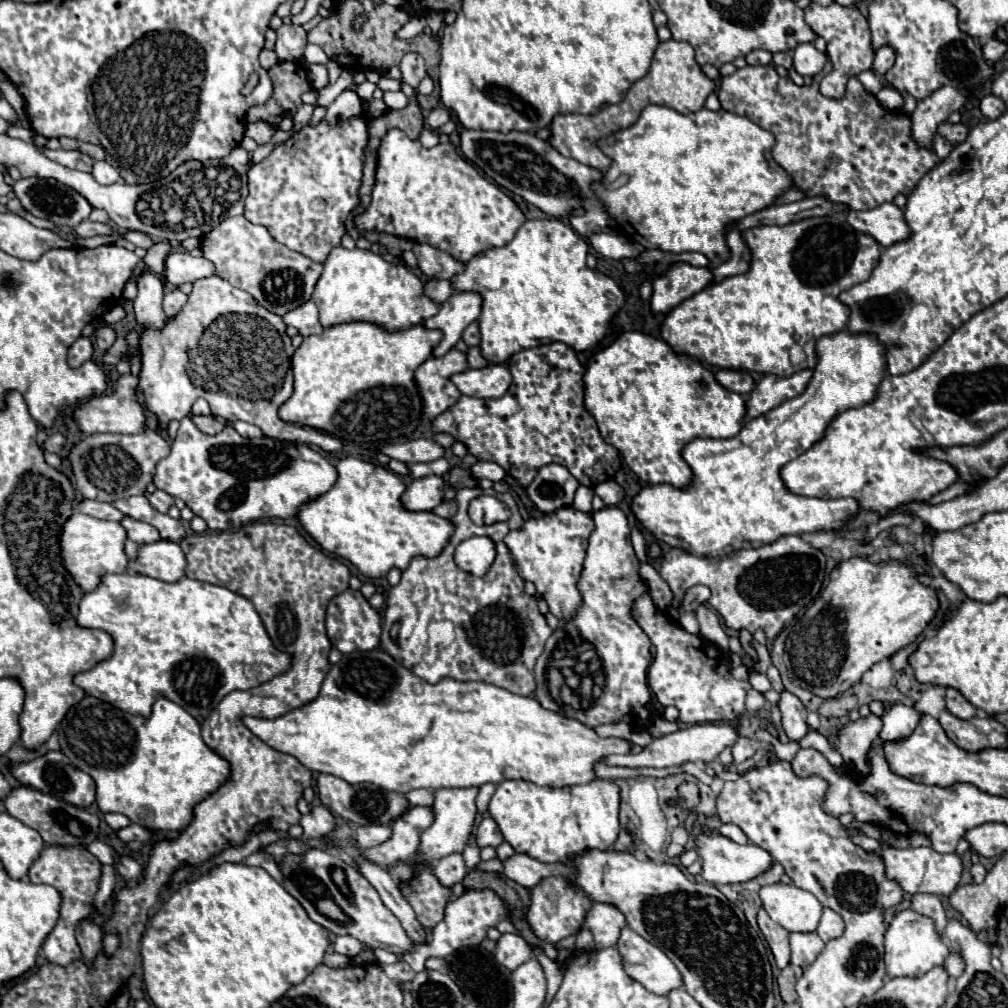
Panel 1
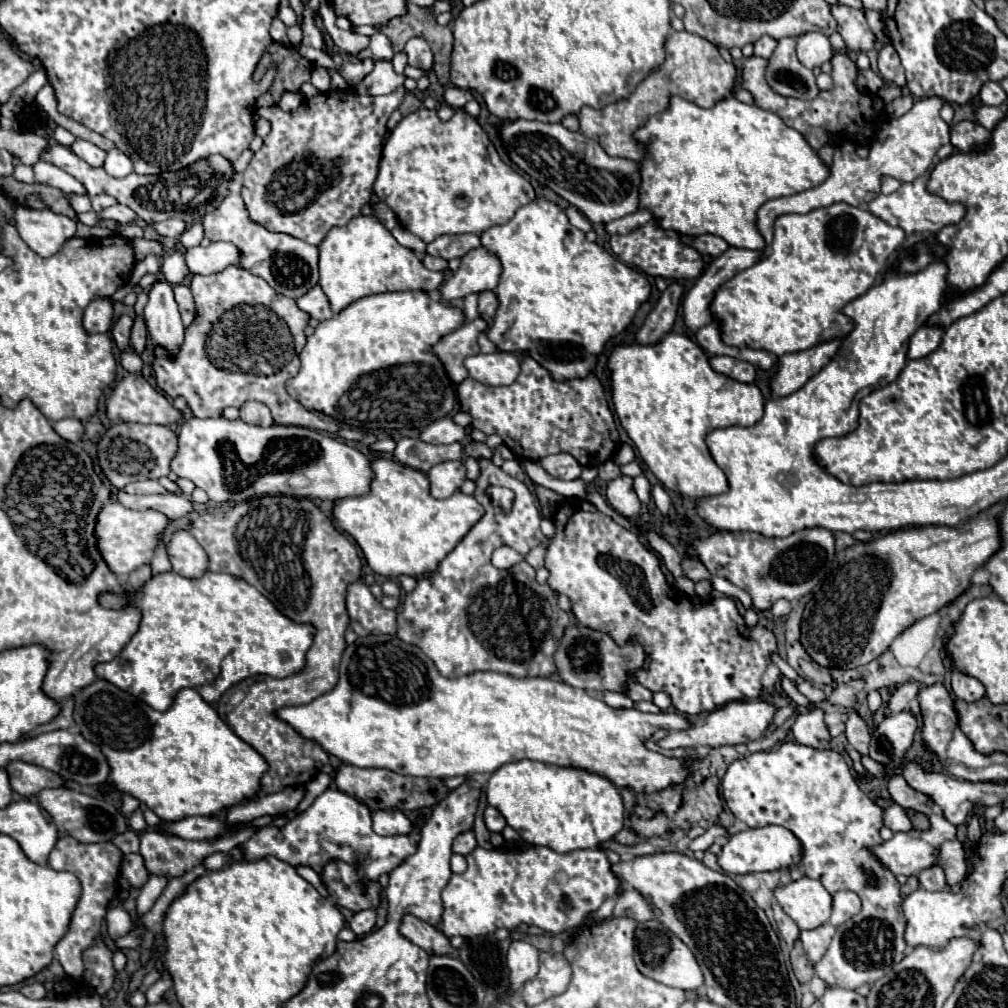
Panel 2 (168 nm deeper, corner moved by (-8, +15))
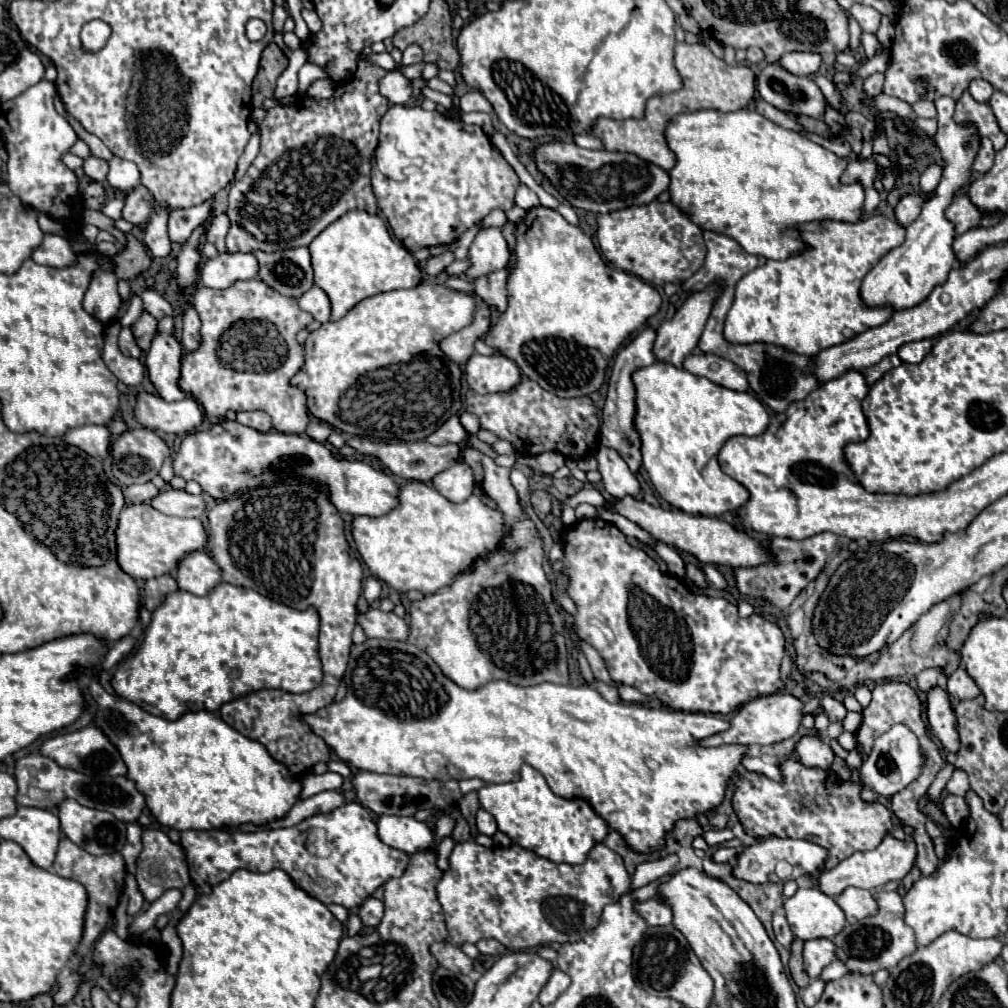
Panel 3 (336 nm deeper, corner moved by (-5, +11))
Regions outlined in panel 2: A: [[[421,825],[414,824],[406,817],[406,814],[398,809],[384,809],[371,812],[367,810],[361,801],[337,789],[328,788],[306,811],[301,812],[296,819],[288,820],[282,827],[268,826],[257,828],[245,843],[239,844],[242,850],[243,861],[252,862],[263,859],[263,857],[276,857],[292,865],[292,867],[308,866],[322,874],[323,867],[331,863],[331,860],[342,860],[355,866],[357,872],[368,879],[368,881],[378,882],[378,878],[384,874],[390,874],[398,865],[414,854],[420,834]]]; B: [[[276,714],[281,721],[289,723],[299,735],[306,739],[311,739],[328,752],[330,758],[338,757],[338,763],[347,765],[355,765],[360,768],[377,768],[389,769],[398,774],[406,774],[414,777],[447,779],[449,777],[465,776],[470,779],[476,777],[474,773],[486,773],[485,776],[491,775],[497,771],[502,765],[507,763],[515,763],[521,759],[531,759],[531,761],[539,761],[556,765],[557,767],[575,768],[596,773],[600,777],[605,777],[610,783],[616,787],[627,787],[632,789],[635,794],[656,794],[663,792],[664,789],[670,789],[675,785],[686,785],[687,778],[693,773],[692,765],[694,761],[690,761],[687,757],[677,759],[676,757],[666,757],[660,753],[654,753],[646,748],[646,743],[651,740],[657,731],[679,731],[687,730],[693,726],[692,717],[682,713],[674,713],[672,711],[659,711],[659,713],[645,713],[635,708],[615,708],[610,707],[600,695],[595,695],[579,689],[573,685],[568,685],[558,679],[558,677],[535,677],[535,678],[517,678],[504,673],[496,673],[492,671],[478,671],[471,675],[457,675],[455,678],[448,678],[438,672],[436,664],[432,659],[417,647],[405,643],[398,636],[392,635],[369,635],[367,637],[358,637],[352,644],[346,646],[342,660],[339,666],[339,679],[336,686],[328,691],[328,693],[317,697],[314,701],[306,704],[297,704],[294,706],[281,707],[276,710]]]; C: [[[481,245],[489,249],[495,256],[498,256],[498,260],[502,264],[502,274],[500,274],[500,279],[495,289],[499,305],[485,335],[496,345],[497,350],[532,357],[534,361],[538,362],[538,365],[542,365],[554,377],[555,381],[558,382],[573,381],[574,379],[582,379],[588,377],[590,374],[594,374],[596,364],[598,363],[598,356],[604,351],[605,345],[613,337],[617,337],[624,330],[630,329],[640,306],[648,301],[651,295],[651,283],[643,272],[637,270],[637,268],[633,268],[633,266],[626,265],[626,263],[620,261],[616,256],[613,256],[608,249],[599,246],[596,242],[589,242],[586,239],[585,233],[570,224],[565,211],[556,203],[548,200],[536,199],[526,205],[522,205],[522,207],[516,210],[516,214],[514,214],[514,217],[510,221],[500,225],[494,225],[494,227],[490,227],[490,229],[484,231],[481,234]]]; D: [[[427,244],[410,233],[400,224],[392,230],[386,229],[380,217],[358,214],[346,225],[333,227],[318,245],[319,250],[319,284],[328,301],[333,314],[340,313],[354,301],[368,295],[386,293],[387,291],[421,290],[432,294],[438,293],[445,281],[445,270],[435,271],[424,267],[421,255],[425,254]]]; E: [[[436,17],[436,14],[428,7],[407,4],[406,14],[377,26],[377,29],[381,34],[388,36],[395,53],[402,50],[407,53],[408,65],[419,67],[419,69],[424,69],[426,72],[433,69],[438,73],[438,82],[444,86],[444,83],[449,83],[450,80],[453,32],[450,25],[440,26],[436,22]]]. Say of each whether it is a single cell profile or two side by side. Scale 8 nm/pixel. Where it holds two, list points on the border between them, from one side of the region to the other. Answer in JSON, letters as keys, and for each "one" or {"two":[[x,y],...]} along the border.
{"A":{"two":[[372,813],[372,828],[380,835],[406,834],[416,825]]},"B":"one","C":"one","D":{"two":[[391,230],[389,232],[402,245],[420,255]]},"E":{"two":[[403,50],[405,44],[413,36],[422,37],[432,51],[433,68]]}}

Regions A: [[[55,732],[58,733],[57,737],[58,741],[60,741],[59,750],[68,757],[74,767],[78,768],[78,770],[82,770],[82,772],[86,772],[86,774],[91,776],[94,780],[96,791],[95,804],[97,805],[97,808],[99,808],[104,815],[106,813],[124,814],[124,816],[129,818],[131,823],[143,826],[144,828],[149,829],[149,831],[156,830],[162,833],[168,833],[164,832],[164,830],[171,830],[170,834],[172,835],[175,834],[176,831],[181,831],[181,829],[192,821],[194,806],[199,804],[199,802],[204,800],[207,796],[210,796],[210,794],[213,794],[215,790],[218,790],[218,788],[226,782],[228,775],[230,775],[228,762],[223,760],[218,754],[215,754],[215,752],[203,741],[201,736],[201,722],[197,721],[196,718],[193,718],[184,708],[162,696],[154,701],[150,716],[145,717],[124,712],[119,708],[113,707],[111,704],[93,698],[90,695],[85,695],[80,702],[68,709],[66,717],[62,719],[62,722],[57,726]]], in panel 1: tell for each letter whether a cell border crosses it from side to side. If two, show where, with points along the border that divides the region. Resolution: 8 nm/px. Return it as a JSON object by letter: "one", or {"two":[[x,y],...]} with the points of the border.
{"A":"one"}

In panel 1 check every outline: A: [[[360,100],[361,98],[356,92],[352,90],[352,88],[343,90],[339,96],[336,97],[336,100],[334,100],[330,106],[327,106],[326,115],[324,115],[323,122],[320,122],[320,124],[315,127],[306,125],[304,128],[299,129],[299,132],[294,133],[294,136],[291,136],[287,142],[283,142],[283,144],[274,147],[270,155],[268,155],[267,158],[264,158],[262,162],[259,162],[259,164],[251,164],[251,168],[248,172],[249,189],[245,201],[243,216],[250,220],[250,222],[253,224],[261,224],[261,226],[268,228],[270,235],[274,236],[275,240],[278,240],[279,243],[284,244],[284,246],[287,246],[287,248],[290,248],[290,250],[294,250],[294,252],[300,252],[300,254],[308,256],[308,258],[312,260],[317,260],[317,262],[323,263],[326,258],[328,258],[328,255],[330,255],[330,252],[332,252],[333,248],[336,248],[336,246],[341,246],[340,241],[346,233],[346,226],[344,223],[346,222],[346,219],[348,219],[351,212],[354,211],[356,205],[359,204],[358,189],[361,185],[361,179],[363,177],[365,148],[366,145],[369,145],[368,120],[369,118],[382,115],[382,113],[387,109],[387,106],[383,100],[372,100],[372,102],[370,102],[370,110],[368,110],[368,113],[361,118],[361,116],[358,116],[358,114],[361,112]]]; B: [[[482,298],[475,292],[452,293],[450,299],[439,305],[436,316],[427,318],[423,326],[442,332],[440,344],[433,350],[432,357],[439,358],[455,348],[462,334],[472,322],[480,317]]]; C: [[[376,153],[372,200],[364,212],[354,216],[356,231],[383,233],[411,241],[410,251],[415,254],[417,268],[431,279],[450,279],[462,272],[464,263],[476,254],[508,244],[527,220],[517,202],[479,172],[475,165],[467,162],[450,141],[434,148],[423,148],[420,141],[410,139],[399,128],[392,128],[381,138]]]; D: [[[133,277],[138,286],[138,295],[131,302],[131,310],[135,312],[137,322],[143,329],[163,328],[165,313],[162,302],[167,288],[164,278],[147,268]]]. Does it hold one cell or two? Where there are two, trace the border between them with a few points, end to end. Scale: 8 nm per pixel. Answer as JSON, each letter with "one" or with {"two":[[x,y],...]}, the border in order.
{"A":{"two":[[357,115],[343,119],[331,127],[323,121]]},"B":"one","C":{"two":[[412,243],[429,243],[463,263]]},"D":"one"}

